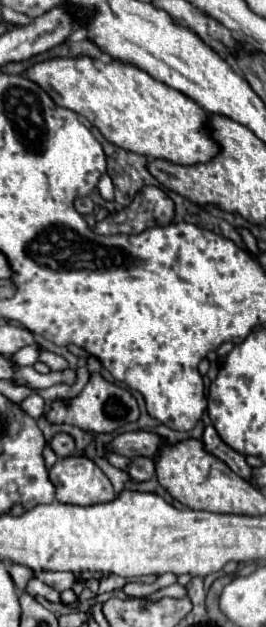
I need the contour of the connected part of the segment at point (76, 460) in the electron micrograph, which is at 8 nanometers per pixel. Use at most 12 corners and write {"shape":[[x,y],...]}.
{"shape":[[88,457],[50,469],[56,499],[96,505],[114,499],[108,477]]}

